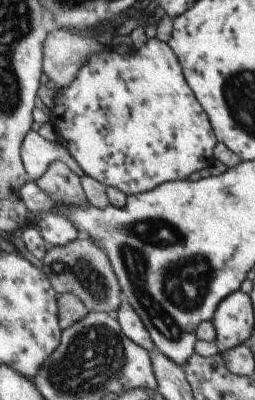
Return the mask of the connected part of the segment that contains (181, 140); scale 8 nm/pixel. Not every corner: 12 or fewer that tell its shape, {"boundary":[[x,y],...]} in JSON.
{"boundary":[[173,51],[90,56],[51,123],[125,196],[216,145]]}

